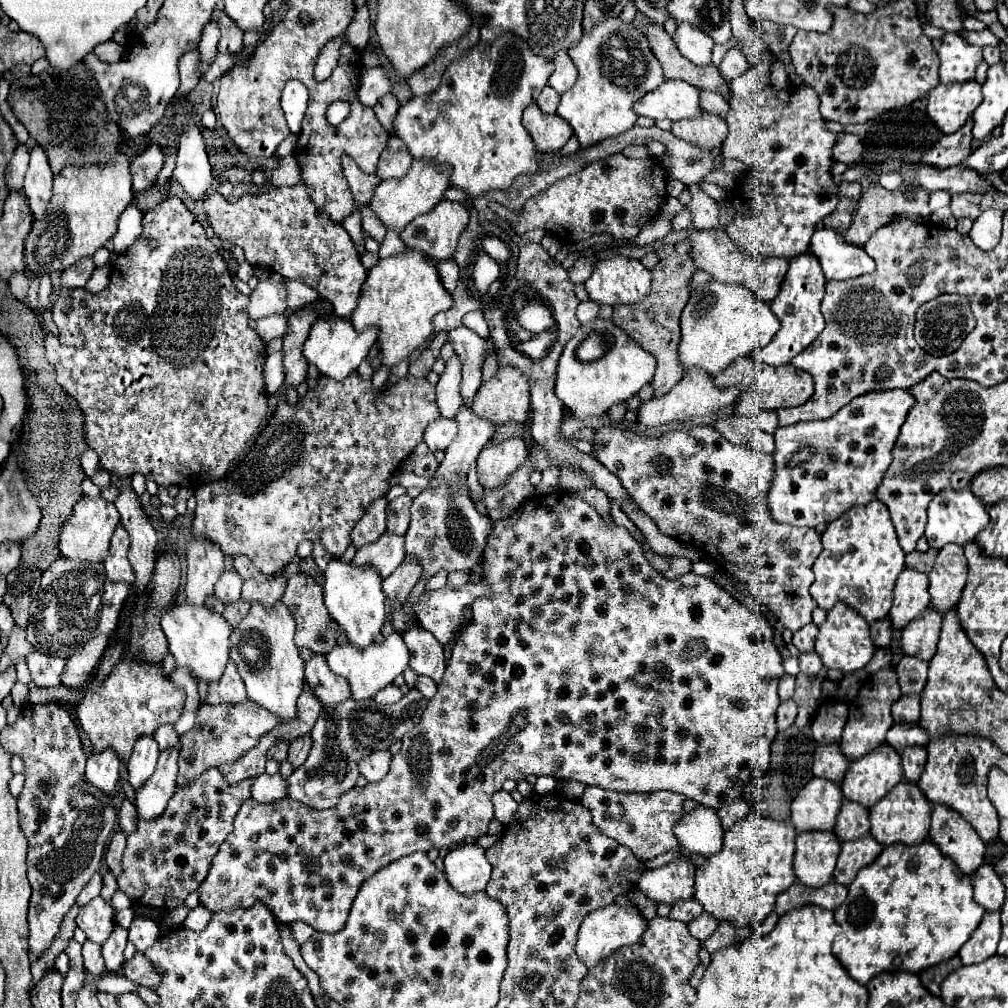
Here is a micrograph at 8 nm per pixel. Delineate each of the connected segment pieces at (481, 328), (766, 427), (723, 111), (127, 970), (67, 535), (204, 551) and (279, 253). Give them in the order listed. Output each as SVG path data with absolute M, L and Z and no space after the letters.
M469 312L463 318L463 326L467 326L469 330L475 330L479 336L487 336L489 334L489 328L487 328L487 322L483 318L483 312Z
M763 410L755 416L755 420L757 420L757 428L767 434L773 434L779 426L779 418L775 416L775 410Z
M699 90L699 94L701 94L701 108L703 110L713 112L713 114L717 114L721 118L727 116L729 104L727 104L727 100L721 94L715 94L711 90Z
M137 952L131 960L123 962L123 974L131 982L137 982L147 988L151 988L151 984L155 986L159 982L159 974L153 970L151 962L141 952Z
M83 496L73 506L73 514L67 518L67 522L61 528L59 550L65 558L71 558L71 560L101 562L109 552L109 540L111 540L111 534L115 532L117 524L119 524L119 512L113 502L107 502L101 496L97 496L97 498Z
M193 536L187 542L187 582L185 594L193 604L203 604L207 596L213 594L213 586L223 572L223 552L217 544L211 544L207 538Z
M303 182L273 188L259 196L245 194L235 204L229 204L217 192L211 192L203 196L203 208L213 232L221 240L243 248L249 264L269 268L283 278L307 284L317 290L323 300L329 300L335 306L335 316L351 316L367 272L361 266L355 244L343 224L335 224L327 218L323 208L307 196L307 186Z

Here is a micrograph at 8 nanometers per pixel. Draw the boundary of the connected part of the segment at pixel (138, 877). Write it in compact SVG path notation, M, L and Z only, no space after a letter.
M215 768L203 772L199 780L191 780L187 788L177 788L163 816L157 816L155 820L139 820L137 830L129 834L121 862L123 872L117 876L119 890L123 890L131 900L143 900L143 905L165 906L167 910L183 906L185 896L195 892L197 886L205 880L215 852L219 850L223 840L227 840L227 836L231 834L231 824L235 822L239 804L247 798L251 798L251 780L243 780L231 786L223 780L223 776Z

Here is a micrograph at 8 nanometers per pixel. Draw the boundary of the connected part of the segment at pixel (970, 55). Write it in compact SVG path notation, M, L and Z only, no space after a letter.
M945 34L939 48L939 76L943 84L967 82L975 78L975 68L981 62L981 48L969 44L959 34Z

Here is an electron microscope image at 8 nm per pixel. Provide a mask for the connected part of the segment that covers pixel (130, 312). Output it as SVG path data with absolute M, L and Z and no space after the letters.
M169 196L167 202L159 204L155 210L149 210L143 214L143 234L135 244L117 256L117 260L111 264L111 276L107 288L103 288L99 294L89 294L85 288L63 289L59 300L53 306L53 322L59 328L59 342L63 346L61 360L55 366L57 382L61 388L73 396L83 412L85 418L85 440L87 444L99 454L101 466L117 476L131 476L135 472L141 472L147 480L153 480L157 484L177 484L185 488L197 490L199 486L211 480L219 480L225 476L229 464L243 452L251 436L257 432L261 420L267 414L267 392L263 384L263 364L267 358L265 344L259 338L259 334L251 328L251 318L247 316L247 304L249 298L241 292L237 292L231 284L229 270L223 262L223 258L217 254L217 248L207 238L205 228L199 224L195 214L191 214L181 198Z

